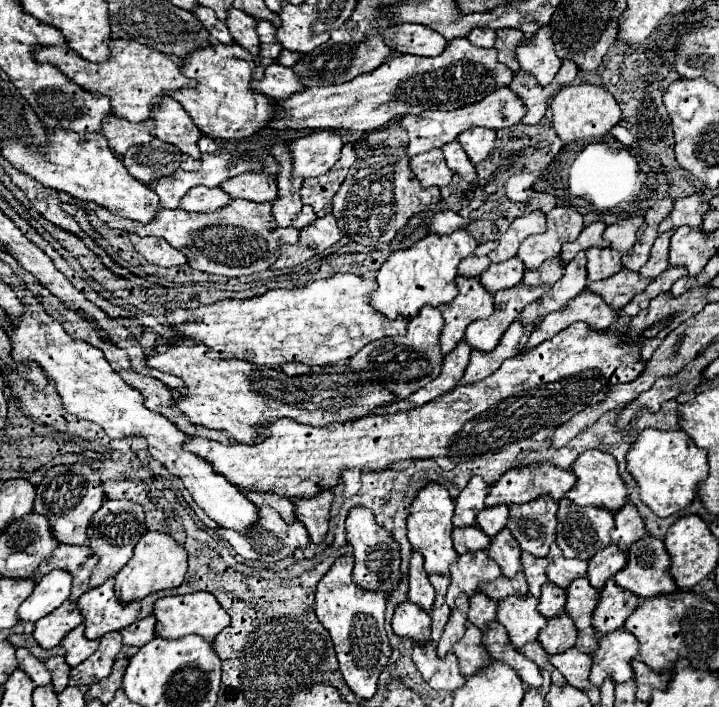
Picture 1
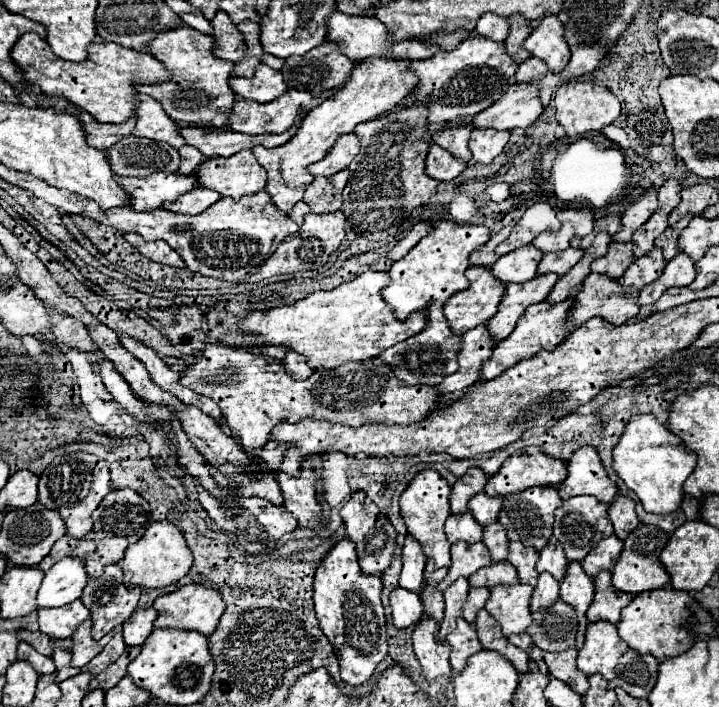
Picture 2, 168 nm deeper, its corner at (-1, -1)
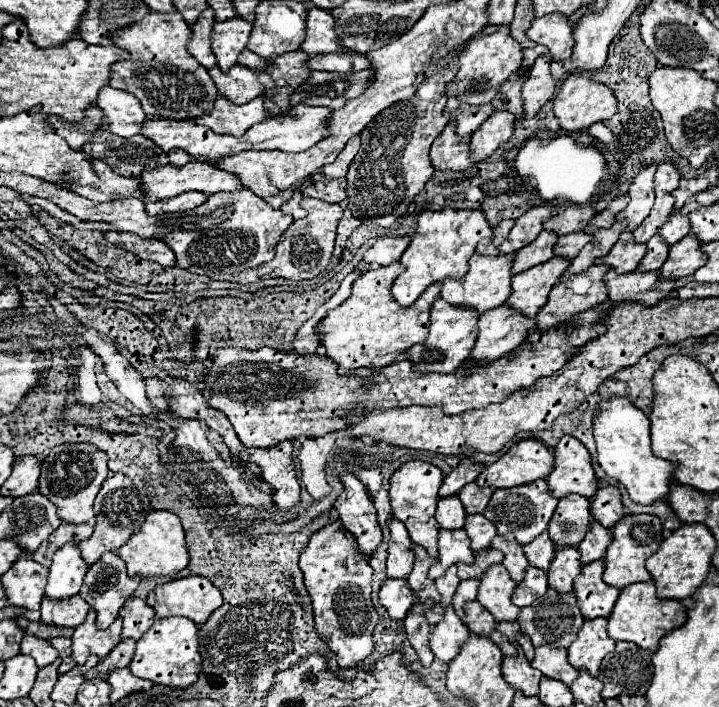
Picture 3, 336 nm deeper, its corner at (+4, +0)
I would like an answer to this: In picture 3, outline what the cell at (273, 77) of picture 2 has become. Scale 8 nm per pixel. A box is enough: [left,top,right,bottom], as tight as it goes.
[208,65,274,105]

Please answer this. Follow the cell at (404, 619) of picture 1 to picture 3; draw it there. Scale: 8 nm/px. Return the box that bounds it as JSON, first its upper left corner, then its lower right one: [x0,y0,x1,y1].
[380,579,416,621]

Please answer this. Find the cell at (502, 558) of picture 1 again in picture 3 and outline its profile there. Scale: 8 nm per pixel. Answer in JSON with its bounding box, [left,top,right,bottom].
[464,515,496,551]

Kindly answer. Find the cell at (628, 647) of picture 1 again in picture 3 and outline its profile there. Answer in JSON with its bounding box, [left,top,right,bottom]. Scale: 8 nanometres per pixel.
[568,619,614,677]

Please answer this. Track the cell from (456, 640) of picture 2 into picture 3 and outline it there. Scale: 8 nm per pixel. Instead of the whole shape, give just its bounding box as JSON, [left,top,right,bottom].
[430,605,470,663]

